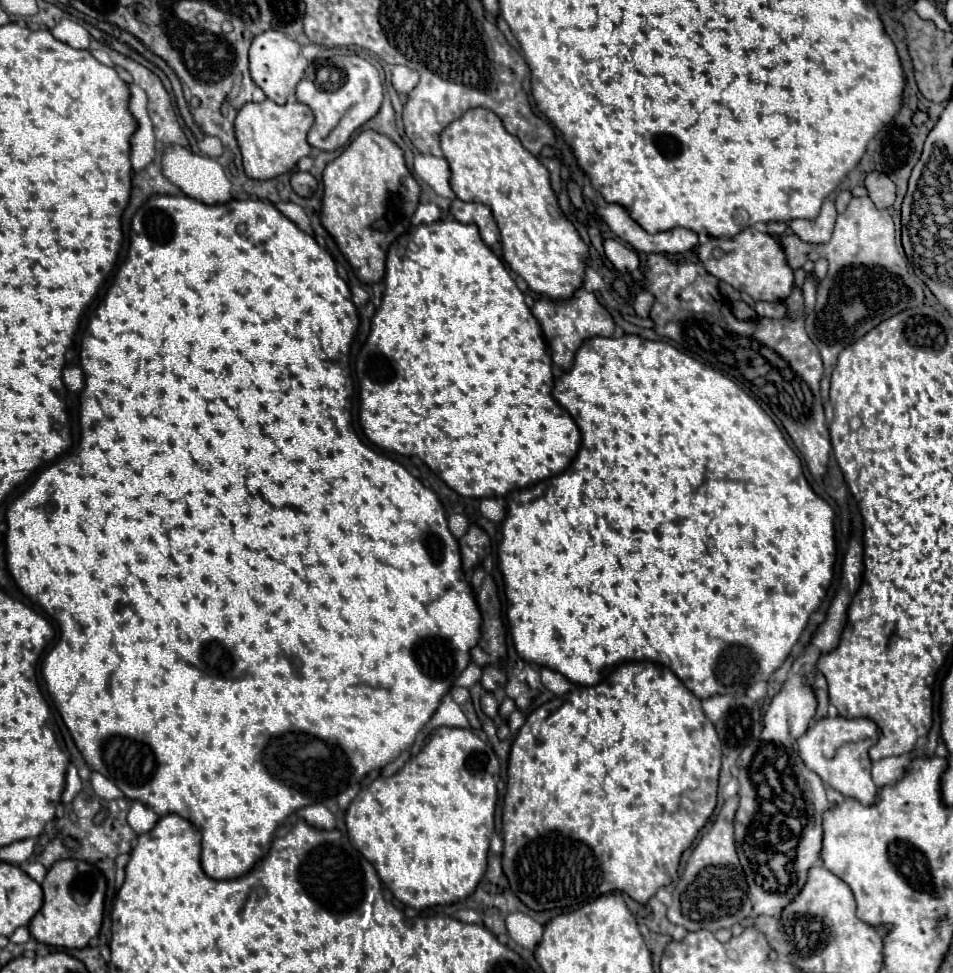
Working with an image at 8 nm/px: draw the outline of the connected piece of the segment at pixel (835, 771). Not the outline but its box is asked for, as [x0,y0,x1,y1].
[798,718,878,806]

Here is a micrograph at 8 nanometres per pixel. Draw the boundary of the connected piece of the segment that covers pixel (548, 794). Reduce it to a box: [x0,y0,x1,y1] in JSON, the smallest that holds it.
[502,662,722,910]

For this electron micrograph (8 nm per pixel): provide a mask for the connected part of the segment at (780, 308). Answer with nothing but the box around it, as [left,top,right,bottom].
[756,302,786,319]

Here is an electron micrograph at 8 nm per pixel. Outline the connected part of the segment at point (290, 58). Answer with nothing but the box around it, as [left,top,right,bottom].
[250,30,308,104]

